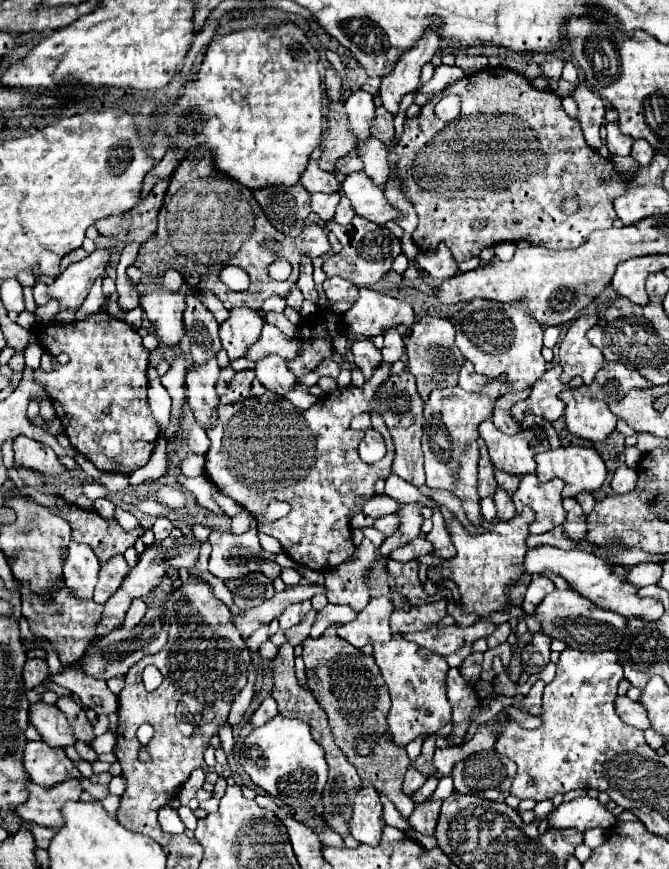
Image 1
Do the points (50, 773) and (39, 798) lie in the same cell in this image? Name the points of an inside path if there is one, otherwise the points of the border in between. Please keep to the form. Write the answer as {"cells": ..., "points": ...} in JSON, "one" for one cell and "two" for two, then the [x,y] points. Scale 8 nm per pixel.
{"cells":"two","points":[[31,780],[33,782],[36,782],[38,785],[51,788],[51,786],[63,783],[64,781],[68,781],[68,779],[80,779]]}

